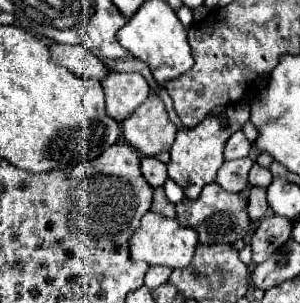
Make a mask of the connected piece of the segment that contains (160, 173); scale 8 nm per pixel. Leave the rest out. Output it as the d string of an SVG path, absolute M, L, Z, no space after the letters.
M141 157L141 173L151 187L159 187L167 179L167 167L155 157Z

